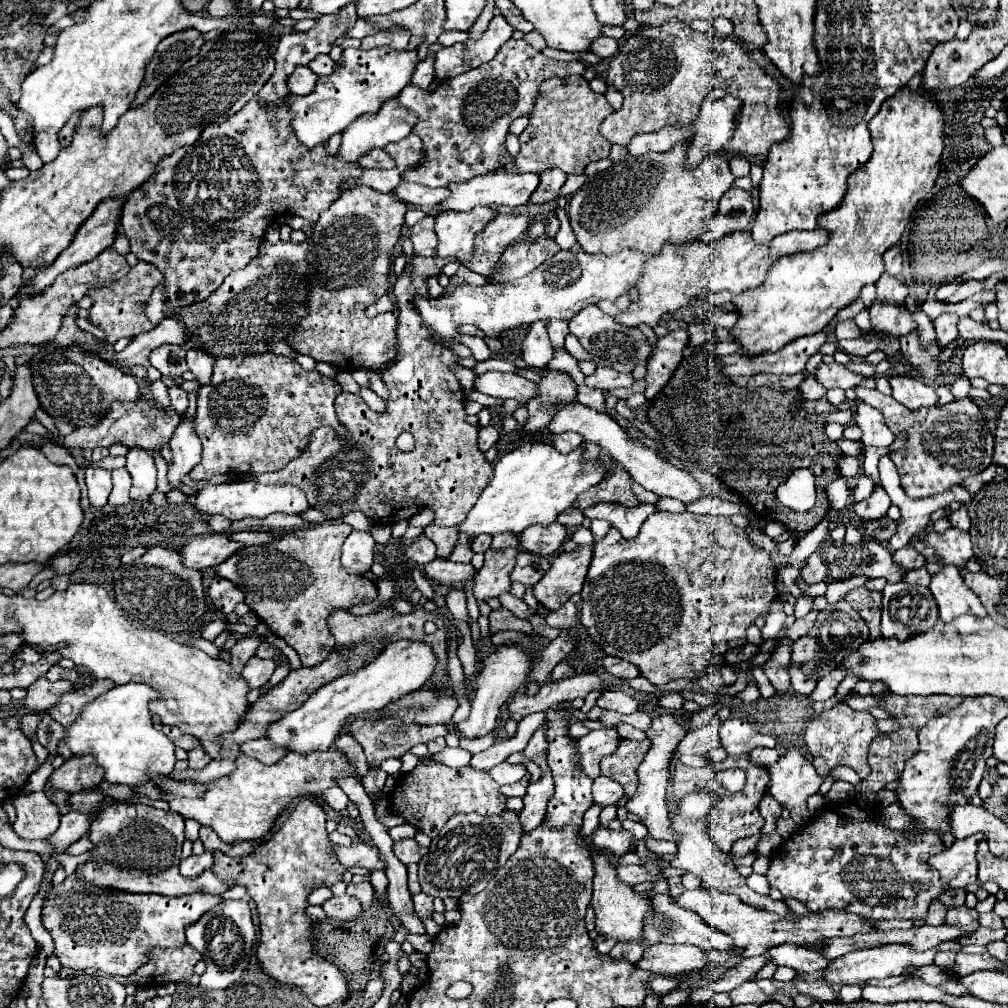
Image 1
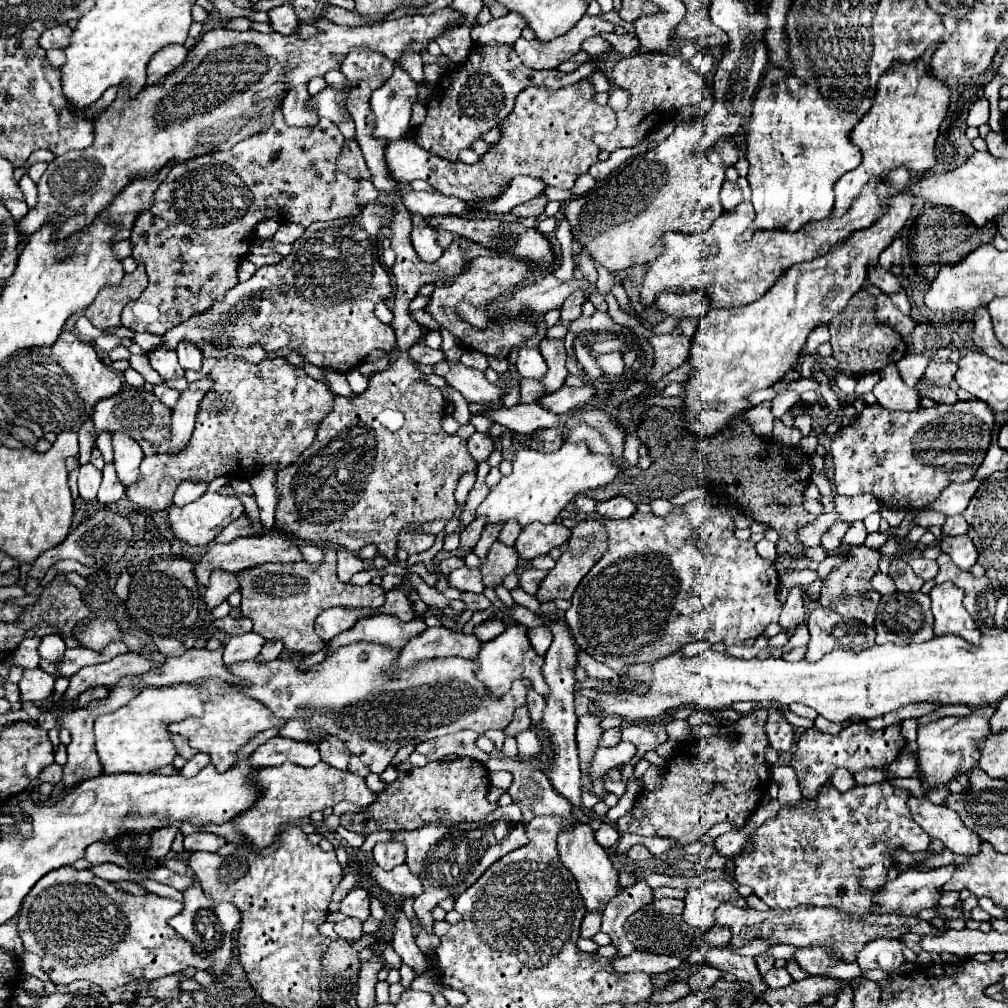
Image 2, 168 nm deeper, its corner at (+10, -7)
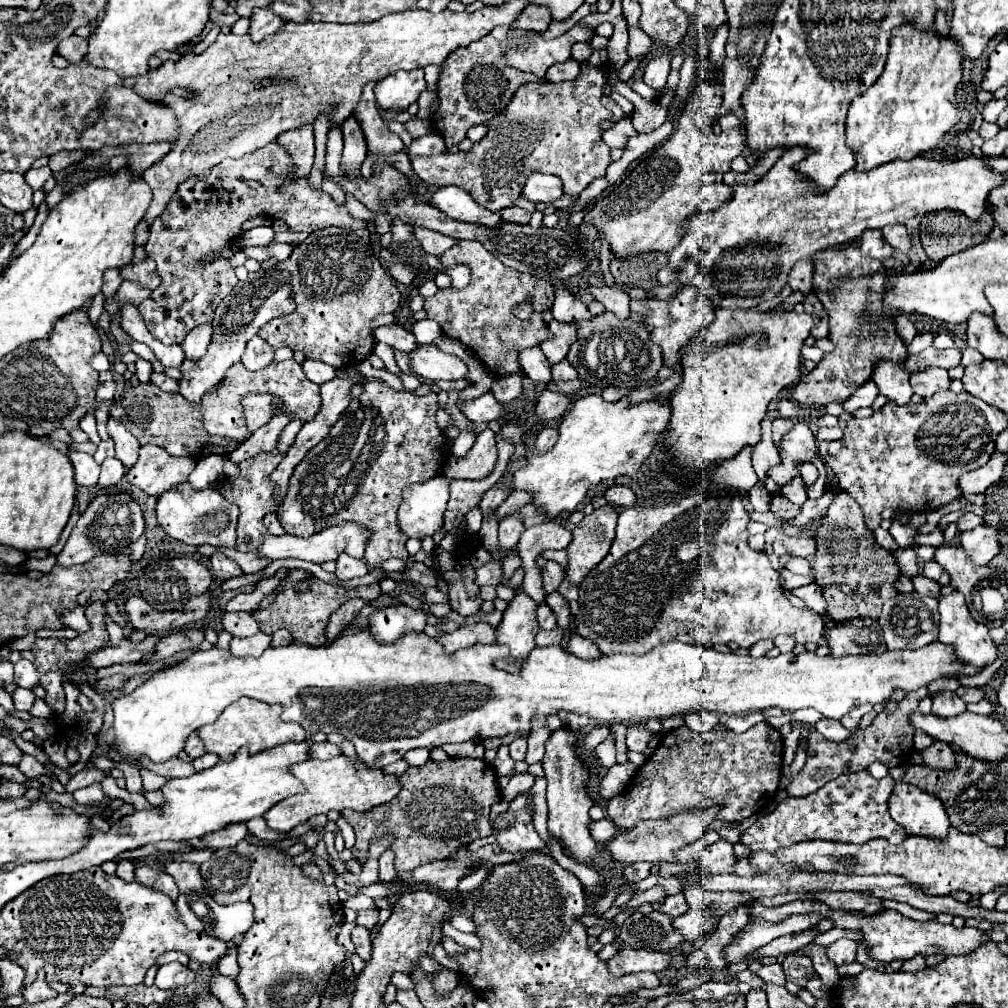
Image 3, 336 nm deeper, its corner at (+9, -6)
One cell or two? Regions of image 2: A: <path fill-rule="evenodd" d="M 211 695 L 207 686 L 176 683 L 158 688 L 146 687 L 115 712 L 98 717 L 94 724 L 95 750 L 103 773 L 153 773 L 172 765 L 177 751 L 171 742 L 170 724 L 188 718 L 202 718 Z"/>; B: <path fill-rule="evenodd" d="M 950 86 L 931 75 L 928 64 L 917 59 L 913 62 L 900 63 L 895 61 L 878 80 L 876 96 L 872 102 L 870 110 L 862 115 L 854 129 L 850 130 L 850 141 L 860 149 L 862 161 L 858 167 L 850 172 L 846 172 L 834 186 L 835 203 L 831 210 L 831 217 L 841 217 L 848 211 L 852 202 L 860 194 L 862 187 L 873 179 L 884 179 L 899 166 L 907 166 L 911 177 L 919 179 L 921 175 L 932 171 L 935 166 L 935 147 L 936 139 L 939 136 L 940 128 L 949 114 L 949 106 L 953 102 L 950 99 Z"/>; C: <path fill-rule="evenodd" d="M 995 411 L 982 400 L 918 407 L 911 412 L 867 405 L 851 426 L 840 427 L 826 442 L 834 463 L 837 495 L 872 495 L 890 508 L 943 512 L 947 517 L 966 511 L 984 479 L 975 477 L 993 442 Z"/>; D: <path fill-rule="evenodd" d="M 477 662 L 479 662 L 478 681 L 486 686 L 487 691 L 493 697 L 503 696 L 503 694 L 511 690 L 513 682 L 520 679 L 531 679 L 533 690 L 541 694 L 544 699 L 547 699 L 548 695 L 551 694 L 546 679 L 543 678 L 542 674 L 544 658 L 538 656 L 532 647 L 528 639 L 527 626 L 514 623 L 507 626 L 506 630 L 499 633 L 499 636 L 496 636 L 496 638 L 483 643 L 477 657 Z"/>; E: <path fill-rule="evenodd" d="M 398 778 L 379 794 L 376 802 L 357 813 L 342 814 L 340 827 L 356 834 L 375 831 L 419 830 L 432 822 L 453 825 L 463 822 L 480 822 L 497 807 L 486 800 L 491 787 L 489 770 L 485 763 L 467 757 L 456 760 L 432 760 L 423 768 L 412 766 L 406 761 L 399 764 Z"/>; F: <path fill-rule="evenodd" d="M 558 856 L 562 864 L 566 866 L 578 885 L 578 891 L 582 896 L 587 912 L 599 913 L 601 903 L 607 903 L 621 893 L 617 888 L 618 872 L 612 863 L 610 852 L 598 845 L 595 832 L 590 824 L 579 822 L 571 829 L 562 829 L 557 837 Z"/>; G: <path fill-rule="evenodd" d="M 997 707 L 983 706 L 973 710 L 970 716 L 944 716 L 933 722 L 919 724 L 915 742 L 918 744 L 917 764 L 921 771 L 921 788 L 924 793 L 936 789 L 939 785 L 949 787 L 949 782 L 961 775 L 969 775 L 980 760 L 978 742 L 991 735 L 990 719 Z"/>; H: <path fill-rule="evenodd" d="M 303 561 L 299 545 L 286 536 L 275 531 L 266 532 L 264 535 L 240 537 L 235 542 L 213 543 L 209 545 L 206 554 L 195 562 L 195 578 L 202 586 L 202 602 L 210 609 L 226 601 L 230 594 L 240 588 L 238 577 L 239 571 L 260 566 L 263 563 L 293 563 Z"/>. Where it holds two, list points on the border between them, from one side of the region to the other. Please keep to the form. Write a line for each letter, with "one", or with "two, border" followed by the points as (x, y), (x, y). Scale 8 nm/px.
A: one
B: one
C: two, border (974, 477), (963, 482), (951, 482), (927, 508)
D: one
E: one
F: one
G: one
H: two, border (235, 576), (226, 569), (216, 568), (209, 575), (208, 584), (203, 588)

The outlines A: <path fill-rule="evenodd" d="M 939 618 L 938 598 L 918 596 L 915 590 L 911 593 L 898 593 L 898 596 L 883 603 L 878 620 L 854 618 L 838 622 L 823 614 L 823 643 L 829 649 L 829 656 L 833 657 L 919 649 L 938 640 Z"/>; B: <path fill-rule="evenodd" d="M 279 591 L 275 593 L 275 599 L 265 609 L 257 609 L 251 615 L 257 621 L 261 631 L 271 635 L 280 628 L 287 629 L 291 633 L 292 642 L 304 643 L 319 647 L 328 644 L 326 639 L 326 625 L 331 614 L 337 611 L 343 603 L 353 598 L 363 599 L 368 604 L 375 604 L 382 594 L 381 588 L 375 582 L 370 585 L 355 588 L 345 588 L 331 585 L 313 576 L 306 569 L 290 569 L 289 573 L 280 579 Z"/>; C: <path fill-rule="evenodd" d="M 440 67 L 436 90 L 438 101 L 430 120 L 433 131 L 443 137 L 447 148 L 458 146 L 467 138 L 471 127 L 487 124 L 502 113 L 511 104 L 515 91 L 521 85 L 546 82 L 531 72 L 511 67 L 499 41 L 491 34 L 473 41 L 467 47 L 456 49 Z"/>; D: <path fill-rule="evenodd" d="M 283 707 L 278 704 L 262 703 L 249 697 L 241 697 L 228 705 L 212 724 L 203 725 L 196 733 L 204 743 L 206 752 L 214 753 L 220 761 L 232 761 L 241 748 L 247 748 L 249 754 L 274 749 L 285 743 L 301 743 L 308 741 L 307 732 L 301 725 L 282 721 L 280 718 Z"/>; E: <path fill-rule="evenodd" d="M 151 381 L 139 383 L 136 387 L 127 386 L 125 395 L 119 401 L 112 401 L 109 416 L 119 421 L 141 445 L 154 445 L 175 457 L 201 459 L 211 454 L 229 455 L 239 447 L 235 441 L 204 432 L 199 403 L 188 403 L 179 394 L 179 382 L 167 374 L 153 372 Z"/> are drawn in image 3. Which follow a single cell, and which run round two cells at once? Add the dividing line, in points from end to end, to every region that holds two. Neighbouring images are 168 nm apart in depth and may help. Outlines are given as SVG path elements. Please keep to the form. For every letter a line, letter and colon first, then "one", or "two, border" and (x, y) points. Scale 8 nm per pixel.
A: two, border (878, 620), (882, 635), (887, 650)
B: one
C: one
D: one
E: two, border (150, 381), (164, 391), (178, 392)

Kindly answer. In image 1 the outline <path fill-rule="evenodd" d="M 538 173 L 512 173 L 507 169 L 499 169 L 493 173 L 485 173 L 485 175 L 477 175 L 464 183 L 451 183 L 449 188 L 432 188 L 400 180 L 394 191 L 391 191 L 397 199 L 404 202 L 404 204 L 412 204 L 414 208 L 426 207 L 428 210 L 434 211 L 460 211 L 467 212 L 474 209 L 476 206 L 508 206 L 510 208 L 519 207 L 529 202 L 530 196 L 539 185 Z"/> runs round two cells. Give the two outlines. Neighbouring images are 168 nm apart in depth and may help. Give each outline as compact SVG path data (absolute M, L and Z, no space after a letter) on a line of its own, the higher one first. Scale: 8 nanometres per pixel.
M505 168L493 171L493 173L477 175L464 183L451 183L449 185L451 194L444 202L433 206L432 211L434 213L451 210L467 212L480 205L519 207L519 205L525 205L525 203L529 202L530 196L538 188L539 181L538 173L512 173Z
M403 180L399 184L391 193L404 204L412 204L414 208L426 207L432 210L433 206L444 202L451 194L450 189L444 187L432 188Z

